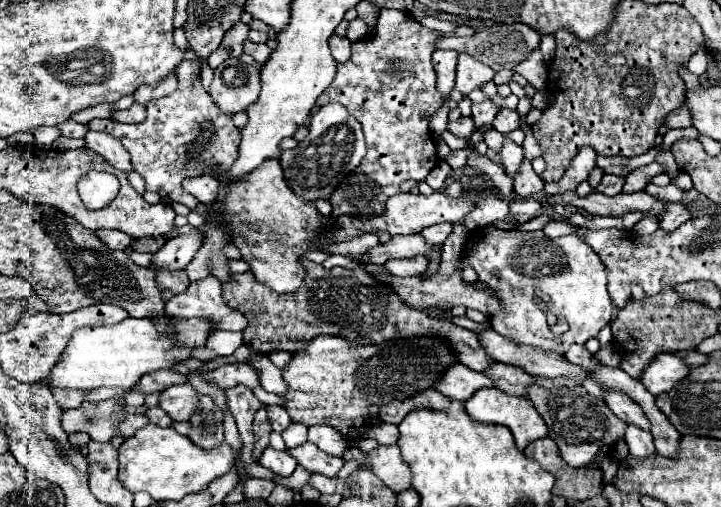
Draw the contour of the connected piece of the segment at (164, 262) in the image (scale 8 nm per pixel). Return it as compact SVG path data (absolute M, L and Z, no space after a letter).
M193 227L187 235L167 239L167 243L153 255L151 267L187 267L203 243L203 231Z

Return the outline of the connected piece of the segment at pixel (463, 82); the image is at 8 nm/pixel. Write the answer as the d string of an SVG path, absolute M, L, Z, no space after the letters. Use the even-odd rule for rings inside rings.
M459 53L459 63L457 63L457 83L455 89L459 89L463 93L463 97L467 97L473 89L481 87L483 83L493 79L493 69L479 63L477 59L473 59L467 53Z

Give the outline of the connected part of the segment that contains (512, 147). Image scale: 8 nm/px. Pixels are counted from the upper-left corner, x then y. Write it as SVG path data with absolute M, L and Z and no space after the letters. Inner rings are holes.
M503 135L503 137L505 137L505 141L503 141L503 147L499 151L501 163L503 163L505 173L509 177L515 177L519 173L519 169L521 169L521 163L523 163L523 149L521 149L521 145L513 143L507 135Z

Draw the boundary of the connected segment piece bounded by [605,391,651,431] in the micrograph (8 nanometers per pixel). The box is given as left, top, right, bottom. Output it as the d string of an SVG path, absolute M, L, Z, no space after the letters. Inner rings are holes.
M605 391L605 403L621 421L635 425L639 429L645 429L645 431L651 429L651 423L647 419L647 415L643 413L643 409L637 403L633 403L631 399L627 399L621 391Z

